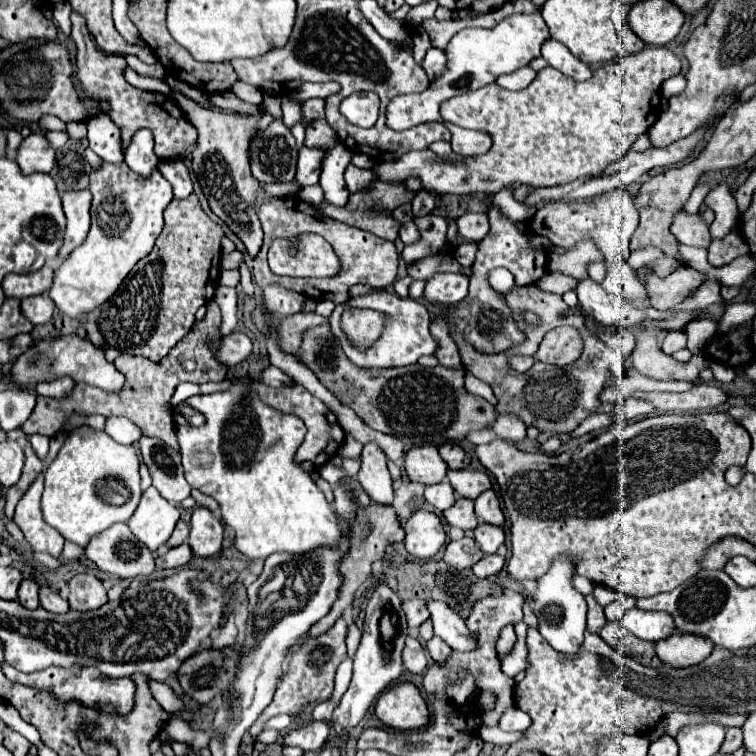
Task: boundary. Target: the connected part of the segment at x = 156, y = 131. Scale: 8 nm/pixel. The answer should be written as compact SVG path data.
M71 14L71 24L73 24L73 32L71 38L77 44L77 80L83 92L89 94L89 98L99 104L107 104L107 110L101 110L103 114L107 114L117 128L121 130L121 146L123 152L127 150L135 130L141 128L149 128L153 132L154 151L160 159L185 160L185 152L189 146L193 146L197 142L197 130L193 128L193 124L185 118L183 110L169 98L169 96L161 96L155 92L145 92L139 90L135 86L131 86L123 72L127 68L127 62L119 56L119 58L105 58L105 54L101 50L95 48L95 42L91 42L91 34L85 28L85 20L79 14Z

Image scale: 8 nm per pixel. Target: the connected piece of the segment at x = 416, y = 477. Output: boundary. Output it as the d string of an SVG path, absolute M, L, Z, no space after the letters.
M417 446L405 454L405 472L411 482L439 484L447 474L447 464L435 446Z

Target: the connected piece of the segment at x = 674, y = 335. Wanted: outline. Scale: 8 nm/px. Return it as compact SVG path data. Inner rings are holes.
M669 332L667 337L665 337L662 342L662 350L665 350L668 355L672 355L673 352L677 352L678 350L682 349L685 342L686 336L683 334L683 332Z

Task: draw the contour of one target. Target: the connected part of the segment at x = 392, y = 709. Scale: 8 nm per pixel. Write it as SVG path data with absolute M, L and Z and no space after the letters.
M399 682L385 690L375 704L375 714L395 730L413 730L429 722L427 702L413 682Z

